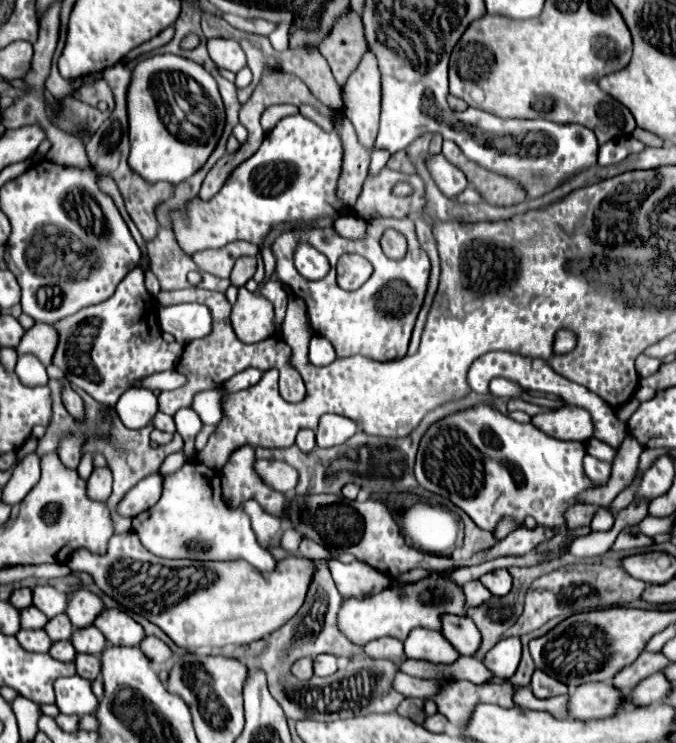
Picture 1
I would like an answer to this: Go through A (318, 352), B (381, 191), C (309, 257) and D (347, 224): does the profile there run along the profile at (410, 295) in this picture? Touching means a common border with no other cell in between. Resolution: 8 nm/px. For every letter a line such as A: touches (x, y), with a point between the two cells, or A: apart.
A: touches (329, 342)
B: touches (389, 216)
C: touches (318, 251)
D: touches (349, 237)

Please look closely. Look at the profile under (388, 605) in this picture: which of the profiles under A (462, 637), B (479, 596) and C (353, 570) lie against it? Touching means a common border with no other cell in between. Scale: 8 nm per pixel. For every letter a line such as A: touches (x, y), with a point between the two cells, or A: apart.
A: touches (448, 613)
B: touches (463, 598)
C: touches (368, 595)

